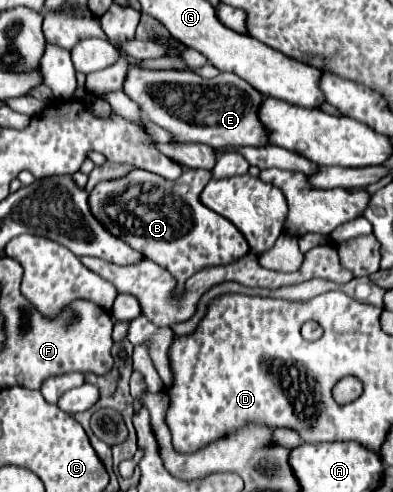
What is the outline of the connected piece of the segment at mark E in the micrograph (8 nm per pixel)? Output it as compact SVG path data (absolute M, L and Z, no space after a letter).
M130 67L124 93L138 103L140 111L150 117L150 121L168 129L174 135L174 141L206 143L214 149L270 145L268 129L258 119L258 109L266 97L234 73L220 73L214 79L204 79L190 71Z

